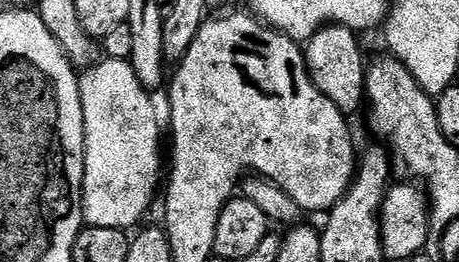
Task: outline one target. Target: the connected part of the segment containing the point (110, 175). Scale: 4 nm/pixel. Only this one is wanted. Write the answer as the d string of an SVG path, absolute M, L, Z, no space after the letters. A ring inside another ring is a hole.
M103 58L100 59L98 64L95 64L92 66L92 68L86 69L86 71L84 71L82 75L79 76L79 97L81 98L81 106L83 107L83 133L85 134L85 142L83 143L83 161L85 162L85 174L83 175L83 218L84 221L86 221L86 223L92 228L96 228L97 226L109 226L110 228L122 228L124 230L134 229L136 225L140 223L138 220L146 214L147 207L150 206L151 199L153 199L155 196L155 187L157 187L158 184L160 187L161 176L159 180L159 116L157 113L155 113L155 104L153 101L151 101L150 96L152 95L148 92L148 89L141 86L141 82L137 78L137 74L133 74L133 66L131 65L130 60L109 60Z

